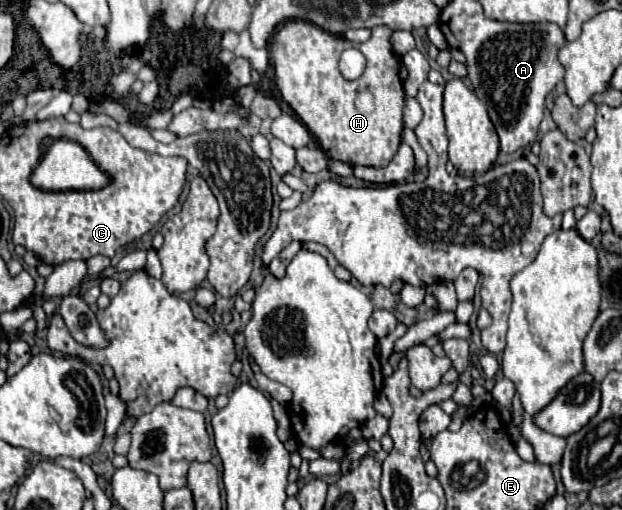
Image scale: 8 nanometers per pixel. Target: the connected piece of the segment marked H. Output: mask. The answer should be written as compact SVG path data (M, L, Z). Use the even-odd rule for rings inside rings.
M286 21L274 33L270 59L276 71L276 85L284 101L304 121L318 139L322 151L352 167L386 167L402 141L402 109L404 89L398 75L400 57L390 47L392 29L374 27L366 43L354 45L364 53L368 65L360 79L346 81L338 71L338 59L350 41L330 35L306 21Z

